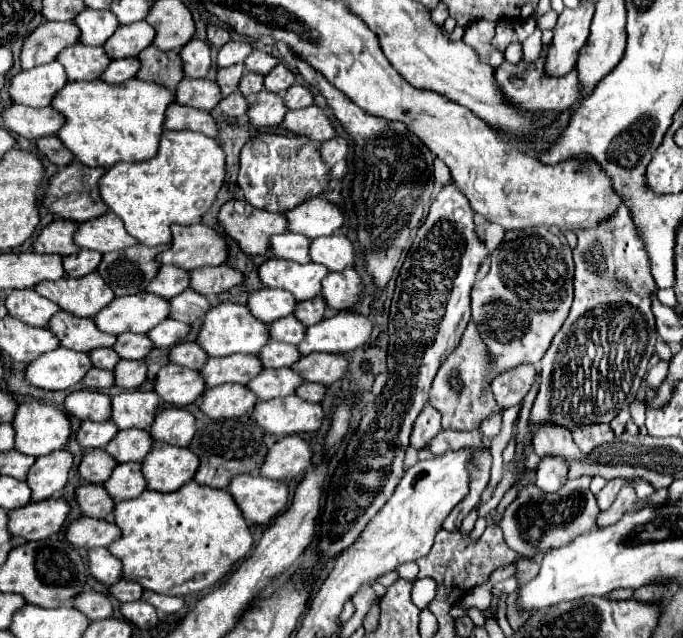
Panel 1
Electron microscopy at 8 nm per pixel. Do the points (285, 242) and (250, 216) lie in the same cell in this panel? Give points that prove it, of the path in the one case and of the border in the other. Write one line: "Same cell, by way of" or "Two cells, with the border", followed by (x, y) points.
Two cells, with the border (267, 254), (269, 238), (275, 234), (287, 232)

